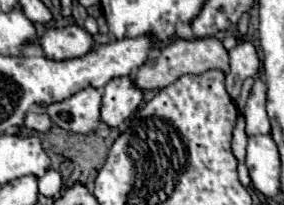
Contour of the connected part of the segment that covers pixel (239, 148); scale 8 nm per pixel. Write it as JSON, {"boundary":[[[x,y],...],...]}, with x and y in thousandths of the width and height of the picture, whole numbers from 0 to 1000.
{"boundary":[[[842,561],[842,590],[835,590],[835,620],[820,639],[820,756],[856,785],[863,776],[863,717],[870,717],[873,663],[863,644],[863,590],[856,571]]]}

